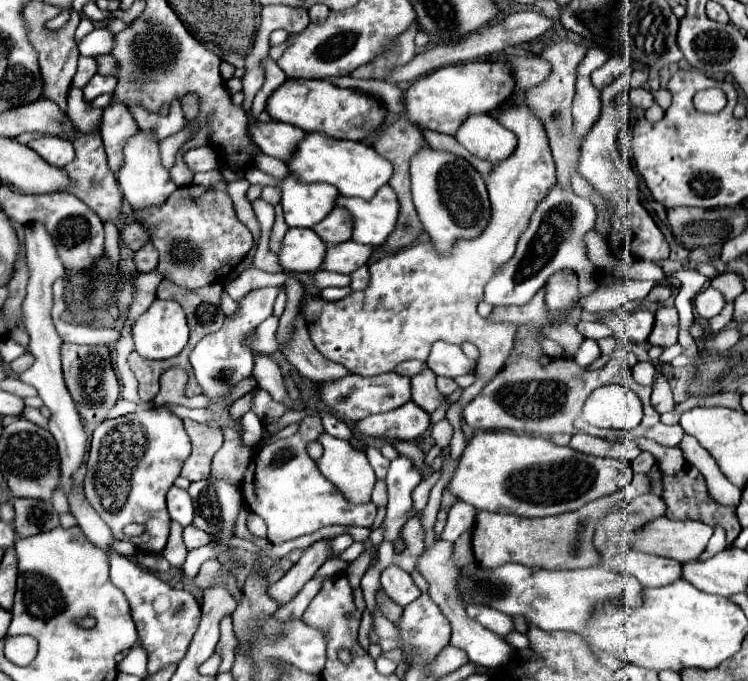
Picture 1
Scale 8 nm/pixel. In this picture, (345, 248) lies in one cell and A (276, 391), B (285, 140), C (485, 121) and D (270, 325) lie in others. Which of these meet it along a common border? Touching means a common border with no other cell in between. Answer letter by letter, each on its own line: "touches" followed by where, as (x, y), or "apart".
A: apart
B: apart
C: apart
D: apart

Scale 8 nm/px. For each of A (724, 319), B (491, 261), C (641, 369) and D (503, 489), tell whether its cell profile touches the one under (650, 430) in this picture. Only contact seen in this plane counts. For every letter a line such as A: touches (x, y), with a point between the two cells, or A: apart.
A: apart
B: touches (486, 383)
C: touches (637, 382)
D: touches (514, 432)

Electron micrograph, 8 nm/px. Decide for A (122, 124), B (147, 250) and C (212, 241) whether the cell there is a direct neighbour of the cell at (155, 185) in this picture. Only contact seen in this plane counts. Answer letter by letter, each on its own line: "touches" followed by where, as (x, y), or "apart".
A: touches (123, 148)
B: apart
C: touches (156, 204)

